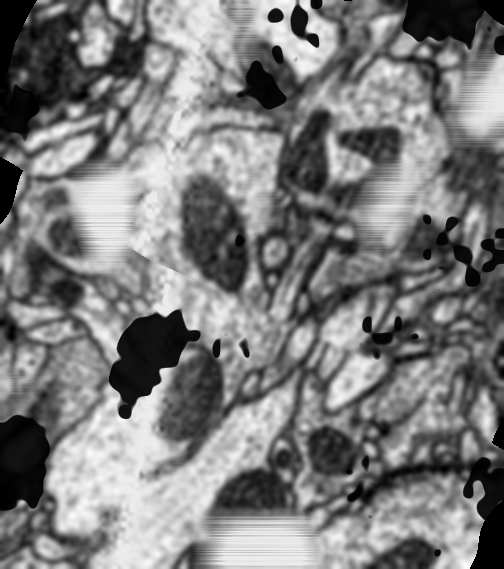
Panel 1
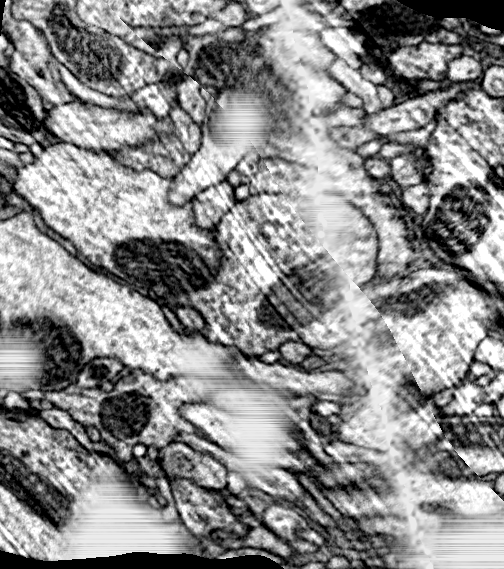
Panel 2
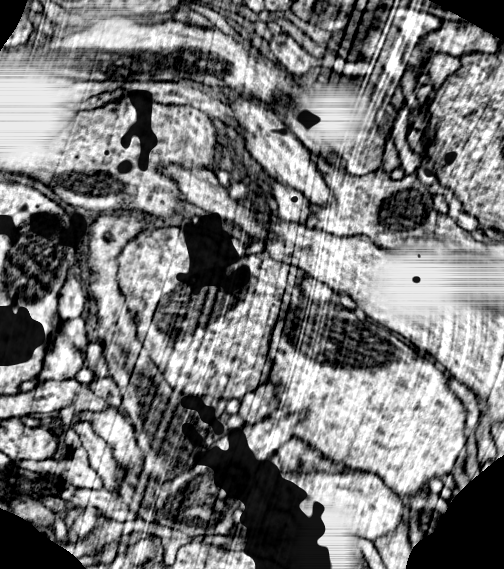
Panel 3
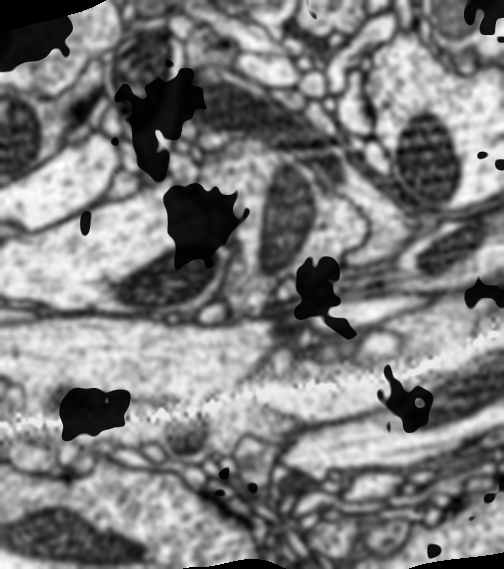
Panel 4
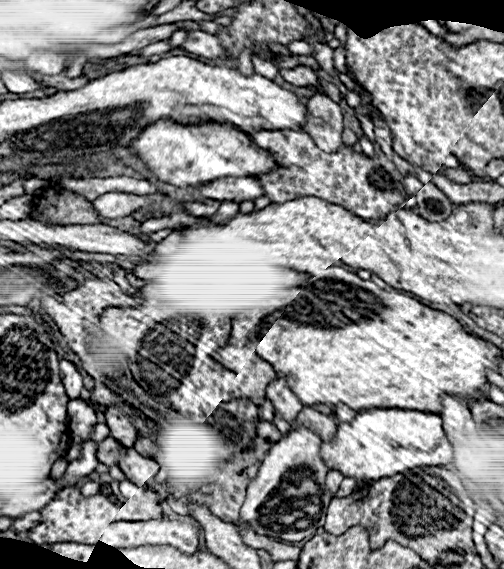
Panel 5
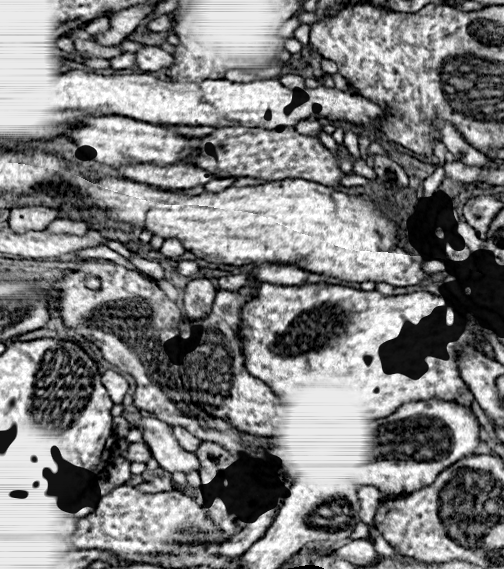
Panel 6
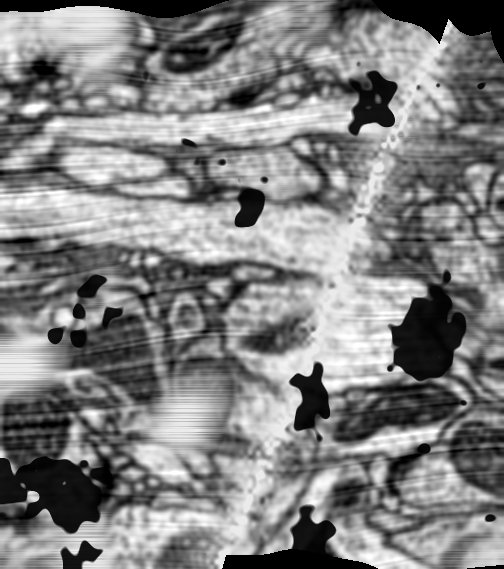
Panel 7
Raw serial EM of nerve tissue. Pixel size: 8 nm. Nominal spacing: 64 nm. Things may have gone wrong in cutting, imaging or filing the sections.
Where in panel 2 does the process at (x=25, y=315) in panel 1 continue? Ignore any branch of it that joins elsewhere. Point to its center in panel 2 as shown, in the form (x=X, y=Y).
(x=189, y=87)

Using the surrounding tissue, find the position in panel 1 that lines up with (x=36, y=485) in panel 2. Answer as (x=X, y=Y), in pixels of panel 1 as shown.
(x=381, y=567)

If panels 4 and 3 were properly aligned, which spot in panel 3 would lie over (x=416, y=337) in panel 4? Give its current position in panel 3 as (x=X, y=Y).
(x=162, y=130)

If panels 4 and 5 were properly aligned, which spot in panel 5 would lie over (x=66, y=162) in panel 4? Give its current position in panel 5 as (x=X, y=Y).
(x=385, y=462)

